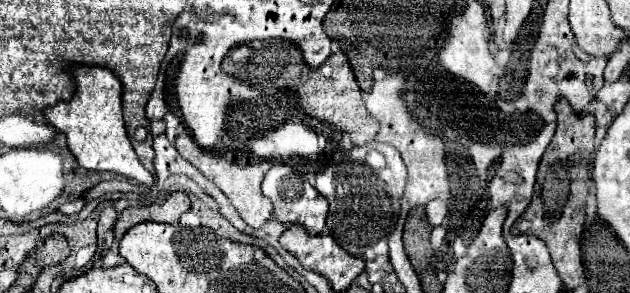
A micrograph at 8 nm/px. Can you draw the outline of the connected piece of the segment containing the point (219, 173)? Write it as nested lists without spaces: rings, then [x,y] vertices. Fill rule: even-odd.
[[[188,132],[178,134],[176,150],[182,154],[182,158],[186,158],[192,166],[196,166],[208,180],[212,180],[226,194],[226,198],[234,204],[234,208],[238,210],[238,214],[248,226],[260,228],[266,220],[272,218],[272,202],[260,192],[260,182],[264,178],[264,172],[258,164],[256,166],[236,166],[234,162],[228,162],[218,152],[204,152],[204,148],[198,148],[198,144],[192,140]]]

